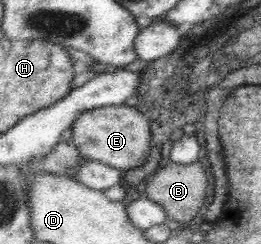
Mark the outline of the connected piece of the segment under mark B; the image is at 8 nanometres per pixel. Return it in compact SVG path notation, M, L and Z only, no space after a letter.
M166 160L141 185L140 190L143 197L164 208L165 218L184 223L192 220L198 209L203 206L208 185L208 175L199 162L182 165Z

